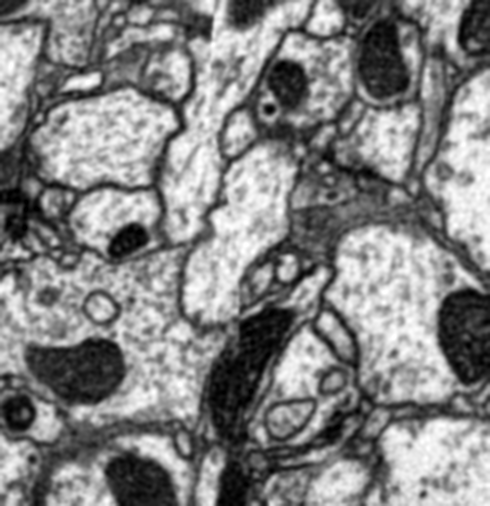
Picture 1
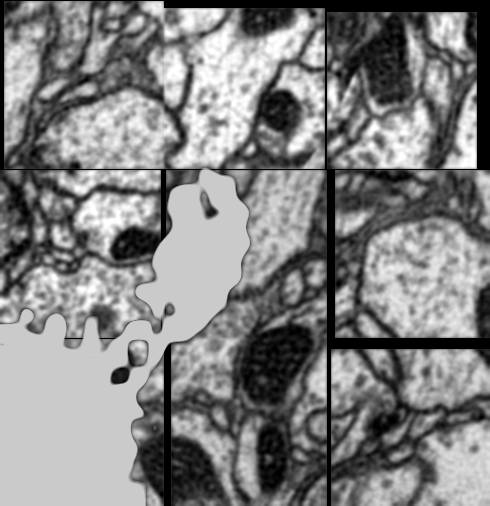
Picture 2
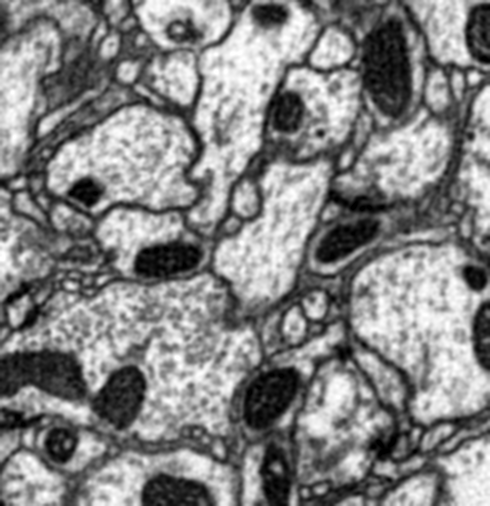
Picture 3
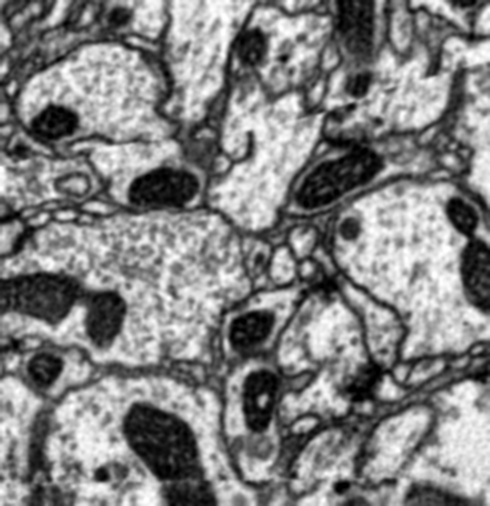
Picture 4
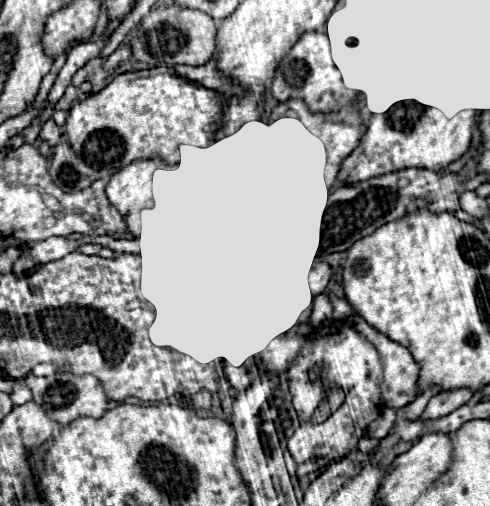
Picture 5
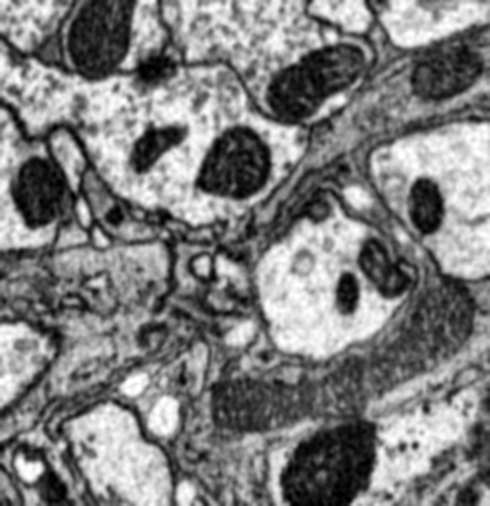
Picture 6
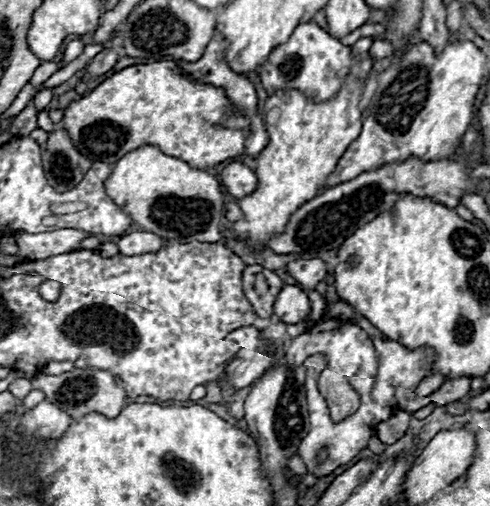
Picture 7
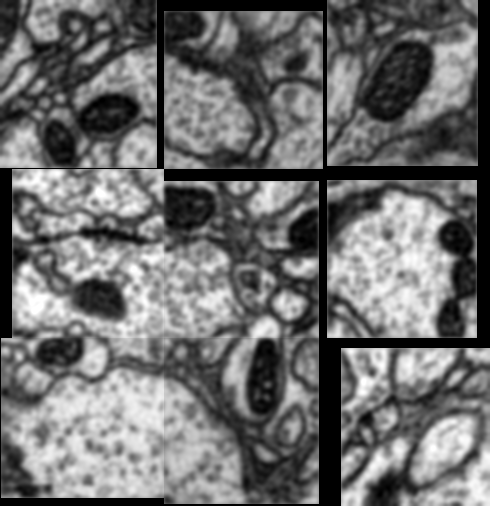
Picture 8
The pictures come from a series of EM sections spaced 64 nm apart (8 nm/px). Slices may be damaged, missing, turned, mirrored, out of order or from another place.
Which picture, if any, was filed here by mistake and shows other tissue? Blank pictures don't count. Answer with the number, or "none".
6

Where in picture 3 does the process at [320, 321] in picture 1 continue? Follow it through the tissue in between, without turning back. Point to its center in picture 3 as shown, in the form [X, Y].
[392, 390]

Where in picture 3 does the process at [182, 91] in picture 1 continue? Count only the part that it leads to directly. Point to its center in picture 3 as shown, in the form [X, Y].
[174, 76]

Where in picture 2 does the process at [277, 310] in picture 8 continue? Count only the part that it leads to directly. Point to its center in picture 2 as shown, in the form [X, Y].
[293, 288]

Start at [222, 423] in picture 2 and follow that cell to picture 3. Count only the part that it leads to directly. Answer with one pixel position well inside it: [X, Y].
[218, 448]

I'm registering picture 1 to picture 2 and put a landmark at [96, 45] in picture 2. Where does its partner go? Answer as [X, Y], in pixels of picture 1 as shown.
[103, 36]

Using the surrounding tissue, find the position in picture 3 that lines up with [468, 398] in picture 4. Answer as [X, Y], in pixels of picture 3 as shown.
[489, 453]

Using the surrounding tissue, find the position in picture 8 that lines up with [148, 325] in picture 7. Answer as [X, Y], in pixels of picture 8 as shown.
[139, 299]

